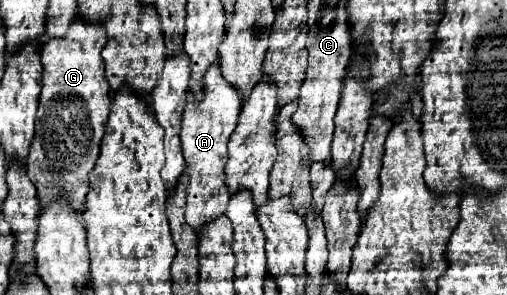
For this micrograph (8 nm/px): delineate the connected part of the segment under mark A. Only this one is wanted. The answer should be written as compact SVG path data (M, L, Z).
M214 64L204 76L204 98L200 102L194 100L194 94L188 92L188 104L182 120L182 152L184 164L188 172L188 196L186 196L186 222L194 228L194 232L202 232L206 224L224 216L228 206L228 190L224 184L224 166L228 160L228 140L236 128L236 120L240 116L242 100L240 92L226 84L220 76L220 66Z

